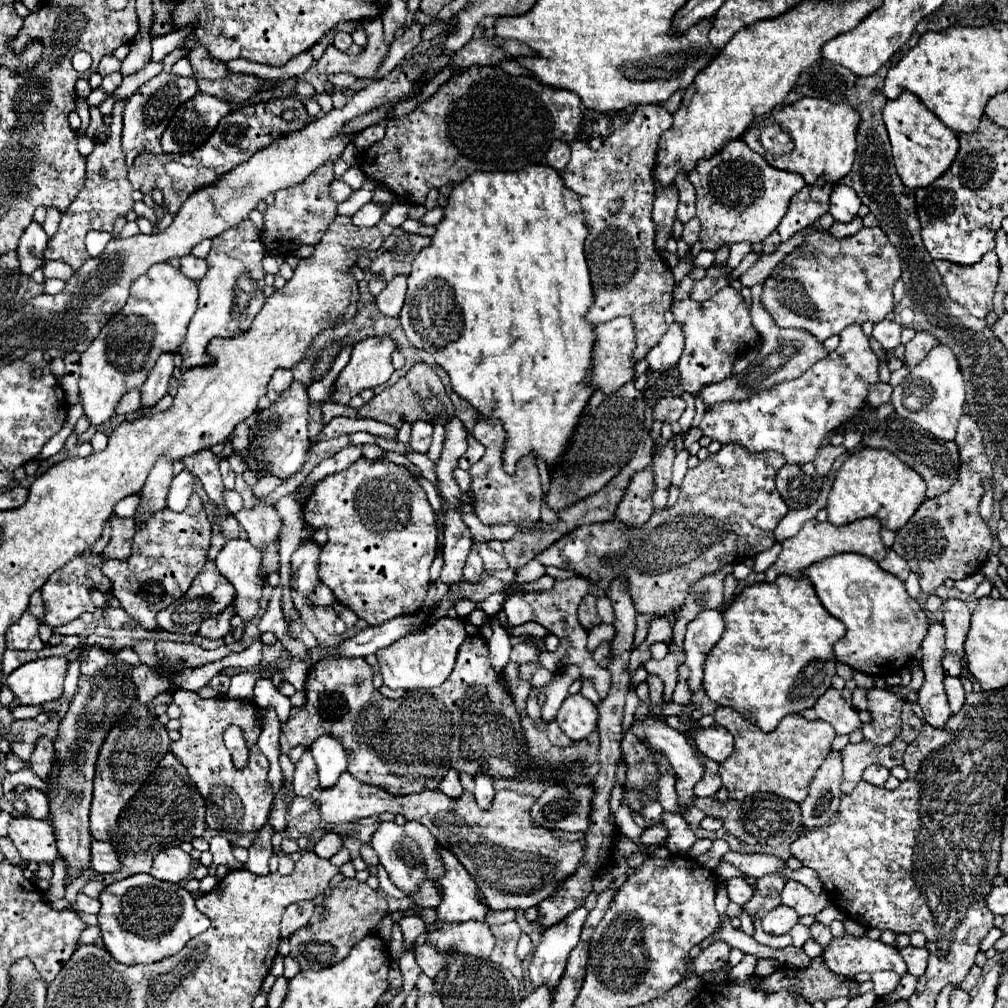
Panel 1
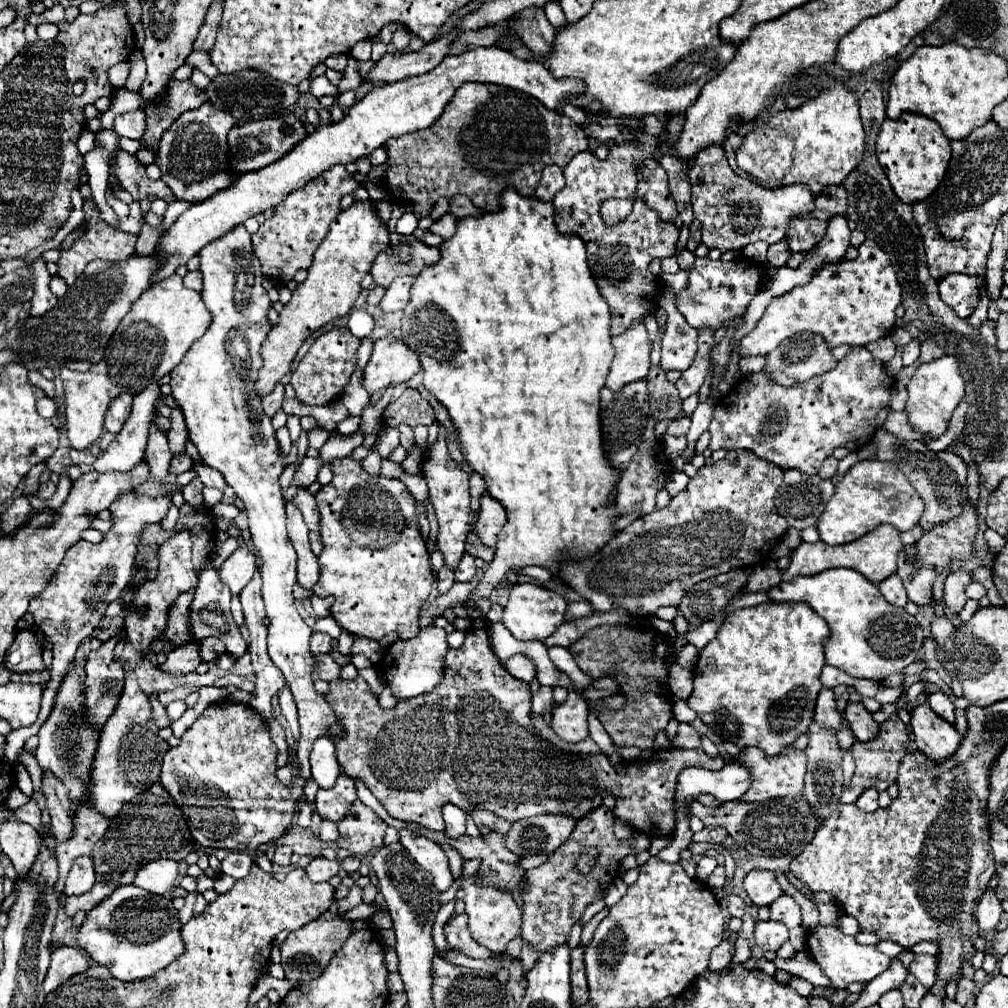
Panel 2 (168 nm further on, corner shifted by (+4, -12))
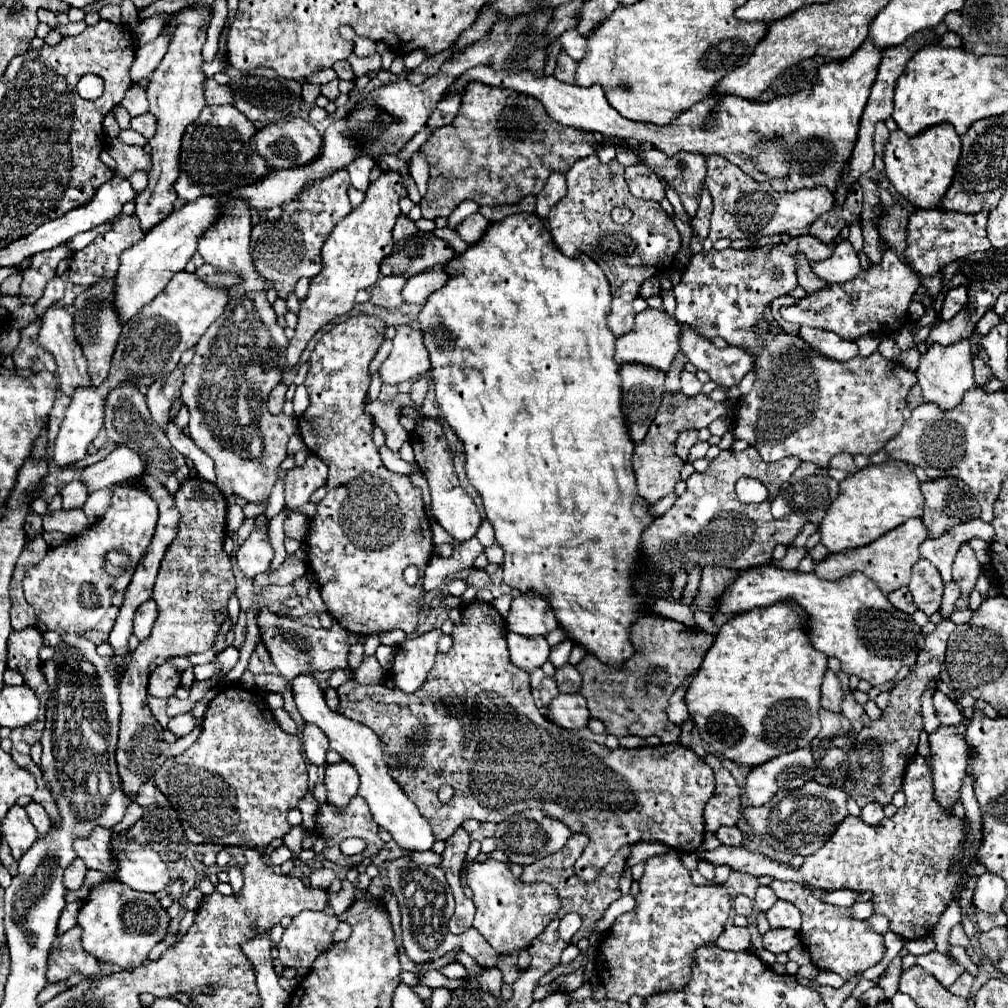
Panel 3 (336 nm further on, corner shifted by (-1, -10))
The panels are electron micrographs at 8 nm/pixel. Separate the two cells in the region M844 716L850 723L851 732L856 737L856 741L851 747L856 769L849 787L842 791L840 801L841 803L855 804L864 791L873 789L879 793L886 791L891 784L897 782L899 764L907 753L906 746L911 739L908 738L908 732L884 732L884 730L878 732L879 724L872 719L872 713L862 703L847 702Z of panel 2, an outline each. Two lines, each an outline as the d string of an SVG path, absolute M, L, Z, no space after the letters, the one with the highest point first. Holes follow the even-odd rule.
M847 702L844 708L844 716L850 723L851 732L860 742L873 740L874 736L878 735L880 726L872 719L872 713L862 703Z
M882 730L882 732L878 732L878 735L874 736L873 740L860 742L860 740L856 739L853 742L851 750L856 769L849 787L842 791L841 803L855 804L864 791L873 789L879 793L886 791L891 784L897 782L899 764L907 753L906 746L911 741L908 734L908 732L884 732Z

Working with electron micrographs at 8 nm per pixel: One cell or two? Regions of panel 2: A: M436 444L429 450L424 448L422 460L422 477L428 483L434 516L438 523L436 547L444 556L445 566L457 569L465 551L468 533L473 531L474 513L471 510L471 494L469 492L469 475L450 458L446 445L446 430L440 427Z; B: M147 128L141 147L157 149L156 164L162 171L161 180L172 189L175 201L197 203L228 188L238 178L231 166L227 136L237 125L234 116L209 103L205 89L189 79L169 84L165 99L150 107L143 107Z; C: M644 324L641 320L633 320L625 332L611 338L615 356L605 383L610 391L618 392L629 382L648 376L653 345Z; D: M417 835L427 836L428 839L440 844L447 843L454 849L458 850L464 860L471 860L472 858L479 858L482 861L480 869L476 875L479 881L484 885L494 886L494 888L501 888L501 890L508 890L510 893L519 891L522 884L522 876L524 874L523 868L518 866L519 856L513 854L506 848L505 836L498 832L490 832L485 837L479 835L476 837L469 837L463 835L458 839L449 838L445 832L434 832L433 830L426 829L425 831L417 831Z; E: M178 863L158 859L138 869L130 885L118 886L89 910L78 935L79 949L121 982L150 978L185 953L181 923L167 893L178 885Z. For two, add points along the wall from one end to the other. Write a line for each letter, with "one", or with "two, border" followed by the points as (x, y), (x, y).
A: one
B: two, border (208, 102), (206, 101), (194, 109), (184, 111), (161, 134), (156, 146), (157, 148)
C: one
D: one
E: two, border (132, 883), (151, 893), (167, 894)

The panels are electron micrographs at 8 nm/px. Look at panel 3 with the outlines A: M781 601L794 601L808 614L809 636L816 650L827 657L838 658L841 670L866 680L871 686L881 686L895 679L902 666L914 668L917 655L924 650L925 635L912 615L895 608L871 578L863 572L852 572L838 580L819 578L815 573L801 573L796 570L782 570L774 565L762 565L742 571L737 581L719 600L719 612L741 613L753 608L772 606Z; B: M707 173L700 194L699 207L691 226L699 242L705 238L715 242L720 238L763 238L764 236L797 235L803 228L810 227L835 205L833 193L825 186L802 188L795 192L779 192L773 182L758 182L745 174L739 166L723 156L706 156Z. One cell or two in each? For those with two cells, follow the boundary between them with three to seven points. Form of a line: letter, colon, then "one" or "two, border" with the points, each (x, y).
A: one
B: two, border (703, 189), (707, 191), (711, 199), (708, 236)

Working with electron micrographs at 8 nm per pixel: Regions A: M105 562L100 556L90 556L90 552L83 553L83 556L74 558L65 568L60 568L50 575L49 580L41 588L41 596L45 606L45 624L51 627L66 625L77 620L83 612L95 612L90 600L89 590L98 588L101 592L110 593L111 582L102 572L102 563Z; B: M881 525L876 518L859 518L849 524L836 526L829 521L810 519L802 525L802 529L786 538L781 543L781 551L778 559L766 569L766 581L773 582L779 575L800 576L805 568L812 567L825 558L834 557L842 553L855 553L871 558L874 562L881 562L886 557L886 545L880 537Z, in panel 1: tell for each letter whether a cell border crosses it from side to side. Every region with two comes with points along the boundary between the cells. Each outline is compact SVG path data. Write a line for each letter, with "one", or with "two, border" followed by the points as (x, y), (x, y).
A: one
B: one

